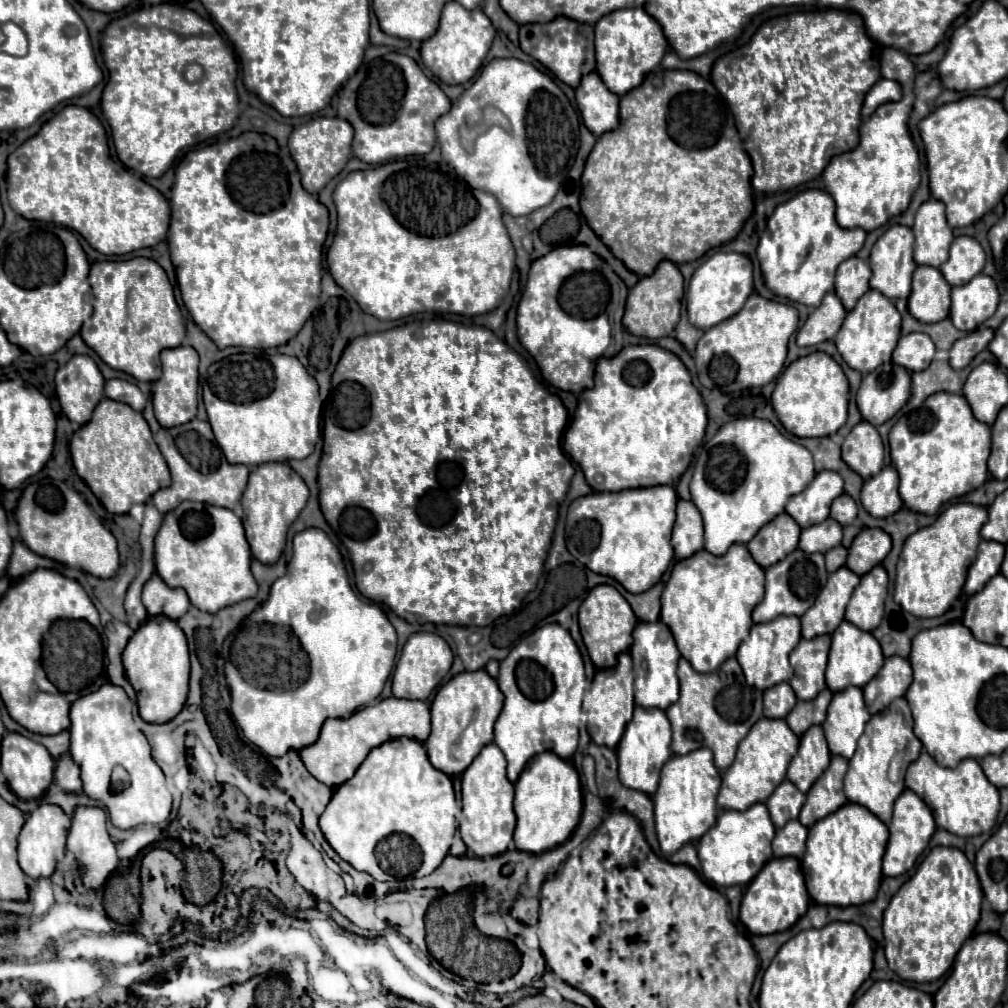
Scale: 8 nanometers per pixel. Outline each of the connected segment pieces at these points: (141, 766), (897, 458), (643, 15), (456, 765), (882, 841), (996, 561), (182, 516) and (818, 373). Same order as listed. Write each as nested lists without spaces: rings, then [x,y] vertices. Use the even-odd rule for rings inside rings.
[[[104,683],[98,691],[88,693],[72,703],[70,707],[70,753],[74,761],[80,765],[80,771],[82,771],[80,779],[84,783],[84,793],[106,805],[112,825],[120,829],[130,829],[140,823],[156,825],[168,819],[172,810],[172,795],[166,787],[162,769],[156,765],[156,761],[150,755],[150,743],[146,735],[134,725],[132,711],[130,711],[130,699],[122,687]],[[116,765],[122,765],[130,775],[130,783],[122,791],[112,791],[112,769]]]
[[[934,393],[922,407],[898,419],[890,431],[890,457],[900,475],[900,497],[908,509],[932,515],[942,503],[978,489],[986,477],[990,427],[980,423],[958,393]]]
[[[642,7],[632,9],[616,9],[604,15],[596,25],[596,71],[602,75],[602,81],[616,95],[626,95],[626,91],[638,87],[644,75],[650,73],[656,65],[660,65],[664,53],[668,51],[668,41],[664,37],[662,27],[654,17],[650,17]]]
[[[486,669],[458,673],[442,685],[432,701],[432,733],[424,741],[430,763],[450,777],[460,775],[482,747],[492,741],[492,727],[502,711],[502,703],[504,695]]]
[[[846,803],[808,829],[806,853],[802,859],[806,887],[820,905],[862,905],[876,897],[882,881],[882,855],[888,841],[888,827],[866,807]]]
[[[982,541],[978,547],[978,559],[968,571],[964,591],[968,595],[980,591],[988,579],[992,579],[1002,565],[1004,559],[1004,545],[998,541]]]
[[[182,501],[164,521],[154,539],[156,573],[170,585],[186,589],[192,605],[200,611],[220,611],[232,603],[254,597],[258,591],[256,579],[250,571],[250,545],[244,537],[240,517],[210,503]]]
[[[816,351],[790,363],[776,381],[772,407],[786,427],[796,437],[826,437],[836,433],[848,415],[848,379],[842,367],[826,353]]]

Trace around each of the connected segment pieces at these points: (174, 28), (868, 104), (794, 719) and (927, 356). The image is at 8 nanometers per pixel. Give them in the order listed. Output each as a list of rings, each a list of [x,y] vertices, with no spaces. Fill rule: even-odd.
[[[160,3],[118,17],[104,29],[102,55],[110,73],[108,85],[102,93],[102,113],[110,123],[118,159],[128,169],[138,171],[144,177],[160,177],[174,163],[180,149],[202,143],[220,131],[230,131],[234,127],[238,117],[238,65],[234,51],[224,43],[216,27],[194,11],[170,3]],[[190,63],[198,63],[204,69],[200,81],[186,81],[184,71]]]
[[[882,77],[882,79],[880,79],[878,83],[874,83],[874,87],[866,93],[866,99],[864,99],[864,105],[862,105],[862,119],[870,117],[882,103],[898,101],[900,97],[902,97],[900,83]]]
[[[824,689],[818,693],[816,699],[798,701],[794,711],[790,711],[790,715],[786,717],[786,723],[796,735],[804,735],[806,729],[810,729],[812,725],[820,725],[826,719],[826,707],[830,699],[832,699],[832,691]]]
[[[908,333],[900,337],[892,361],[906,367],[908,371],[922,371],[934,359],[934,351],[936,347],[926,333]]]

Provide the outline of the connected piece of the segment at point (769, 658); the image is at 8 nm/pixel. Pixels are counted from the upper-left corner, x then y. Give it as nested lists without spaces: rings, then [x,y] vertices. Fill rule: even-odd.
[[[780,615],[772,619],[770,623],[758,623],[750,629],[750,635],[740,643],[736,659],[746,675],[746,683],[758,689],[774,687],[774,683],[790,681],[792,667],[788,663],[788,657],[792,649],[798,645],[800,639],[800,619],[796,615]]]

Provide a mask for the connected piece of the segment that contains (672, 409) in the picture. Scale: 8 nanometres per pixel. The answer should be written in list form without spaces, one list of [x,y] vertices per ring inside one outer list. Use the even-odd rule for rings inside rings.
[[[630,345],[624,347],[616,357],[610,359],[598,359],[598,367],[596,367],[596,375],[594,375],[594,387],[582,391],[576,413],[574,413],[574,421],[570,423],[566,435],[564,435],[564,449],[570,453],[570,457],[582,467],[588,485],[594,491],[622,491],[622,489],[638,489],[638,487],[652,487],[652,485],[674,485],[678,483],[680,475],[686,471],[686,467],[690,465],[692,453],[694,449],[702,443],[704,439],[704,431],[706,431],[706,405],[698,393],[698,389],[692,383],[692,377],[688,373],[688,369],[684,367],[684,363],[672,353],[666,351],[658,345]]]

